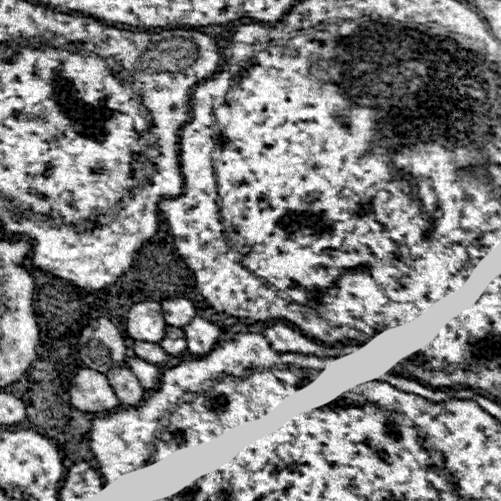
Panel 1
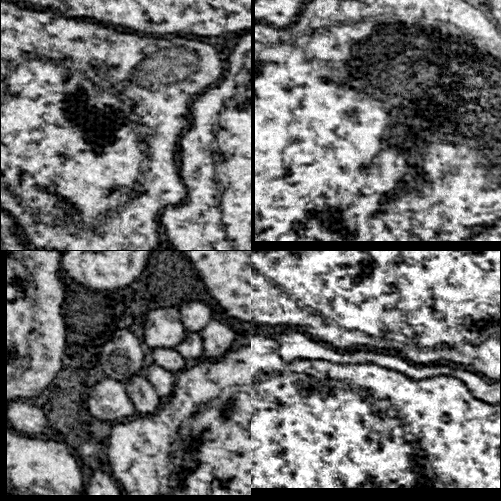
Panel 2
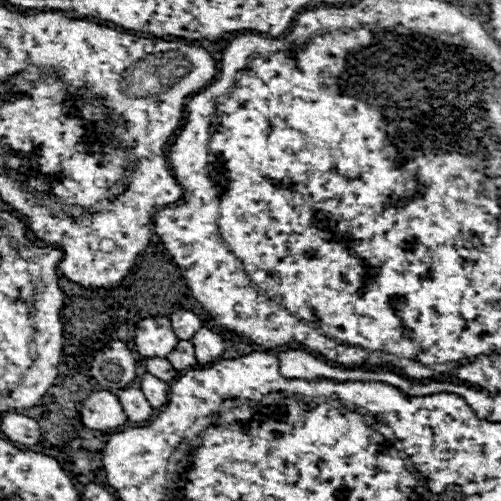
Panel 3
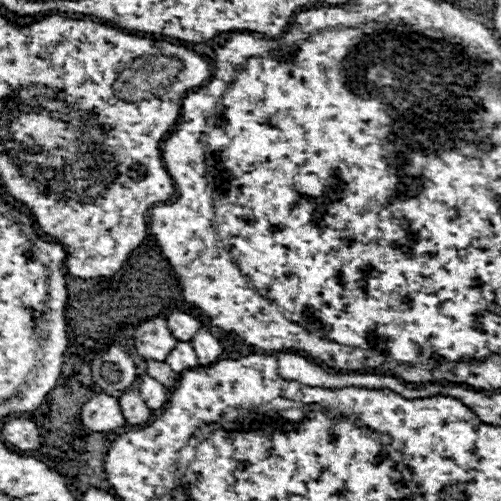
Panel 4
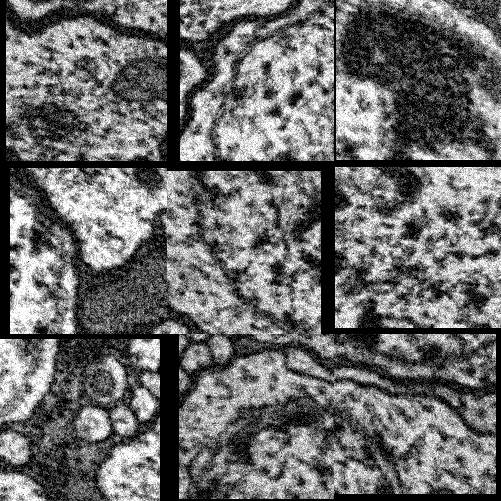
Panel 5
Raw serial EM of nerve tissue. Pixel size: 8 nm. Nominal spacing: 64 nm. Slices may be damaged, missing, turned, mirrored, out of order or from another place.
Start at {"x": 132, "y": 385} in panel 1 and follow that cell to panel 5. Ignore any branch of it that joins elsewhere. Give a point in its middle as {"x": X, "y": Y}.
{"x": 123, "y": 420}

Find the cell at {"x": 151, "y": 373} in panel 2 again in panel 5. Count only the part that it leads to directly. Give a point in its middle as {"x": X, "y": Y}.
{"x": 143, "y": 403}

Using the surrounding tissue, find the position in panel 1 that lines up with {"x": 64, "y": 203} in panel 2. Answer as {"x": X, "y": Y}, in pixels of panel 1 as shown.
{"x": 49, "y": 186}

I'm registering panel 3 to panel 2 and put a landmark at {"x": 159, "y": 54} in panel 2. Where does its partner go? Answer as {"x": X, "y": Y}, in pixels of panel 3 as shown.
{"x": 159, "y": 55}

